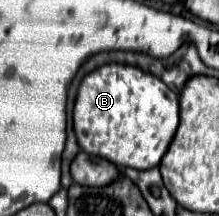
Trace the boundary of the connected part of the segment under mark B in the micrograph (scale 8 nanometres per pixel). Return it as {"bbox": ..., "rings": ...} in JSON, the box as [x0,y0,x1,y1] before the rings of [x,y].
{"bbox":[73,63,179,169],"rings":[[[109,63],[91,71],[79,85],[73,125],[79,147],[115,163],[119,169],[153,169],[167,153],[179,127],[179,95],[161,79],[137,67]]]}

